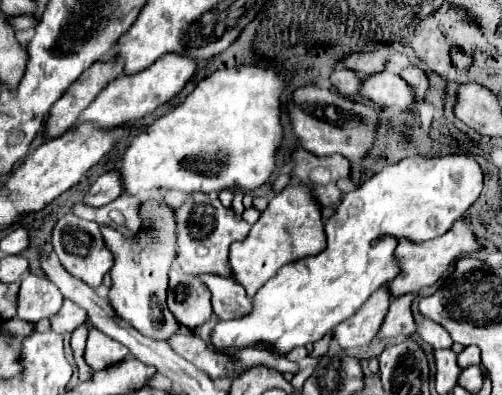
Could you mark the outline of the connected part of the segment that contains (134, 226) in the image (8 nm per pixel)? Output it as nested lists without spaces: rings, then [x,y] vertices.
[[[121,194],[119,198],[115,198],[113,202],[109,202],[107,206],[101,206],[101,208],[89,208],[85,204],[75,204],[73,212],[83,220],[105,224],[105,226],[115,228],[123,236],[137,238],[137,234],[141,230],[153,228],[153,222],[149,218],[139,216],[141,204],[143,202],[137,196]]]

